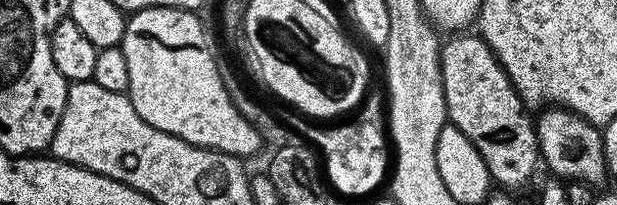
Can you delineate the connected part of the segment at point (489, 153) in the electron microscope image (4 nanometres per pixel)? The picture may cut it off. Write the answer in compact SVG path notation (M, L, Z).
M468 34L446 40L441 49L443 96L449 123L474 142L497 185L524 188L540 166L535 123L483 37L464 35Z

